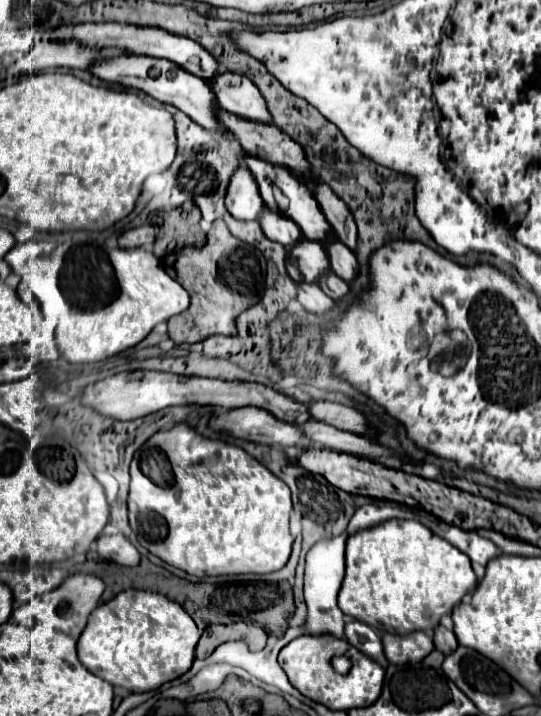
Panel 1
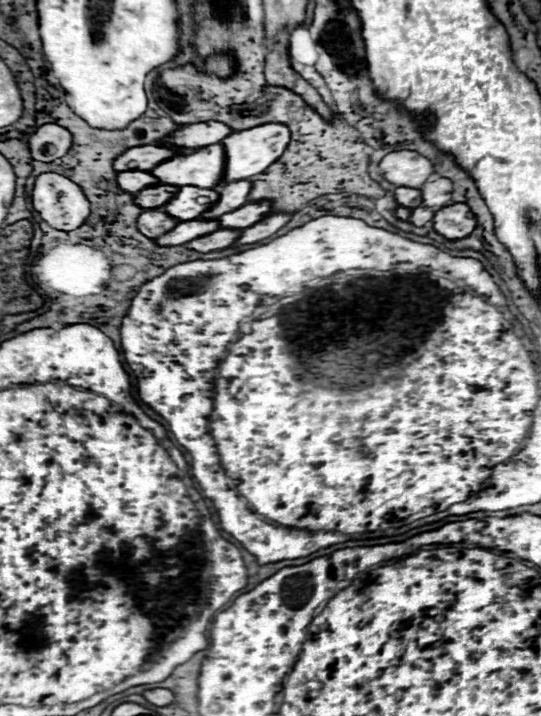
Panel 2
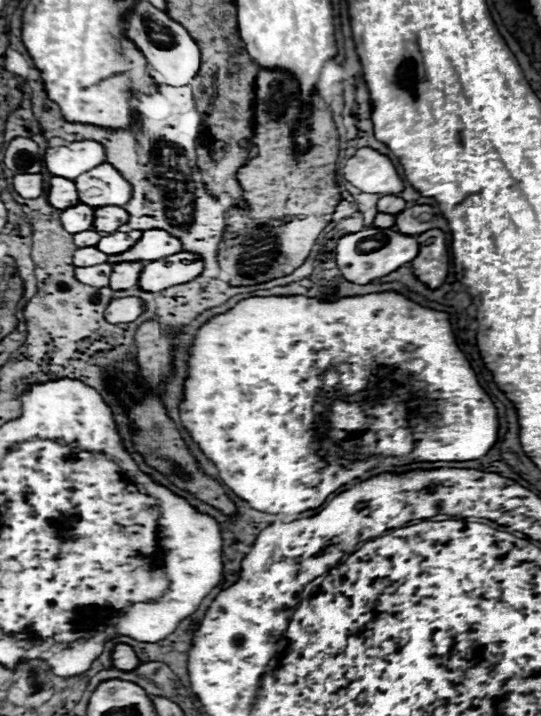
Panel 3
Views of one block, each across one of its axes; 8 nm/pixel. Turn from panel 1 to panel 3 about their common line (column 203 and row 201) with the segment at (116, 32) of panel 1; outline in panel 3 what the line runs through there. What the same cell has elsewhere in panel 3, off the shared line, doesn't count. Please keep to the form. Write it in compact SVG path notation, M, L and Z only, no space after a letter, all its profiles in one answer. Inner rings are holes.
M52 178L50 188L48 188L48 204L54 206L56 210L66 210L78 204L78 194L76 186L72 180L62 180L62 178Z

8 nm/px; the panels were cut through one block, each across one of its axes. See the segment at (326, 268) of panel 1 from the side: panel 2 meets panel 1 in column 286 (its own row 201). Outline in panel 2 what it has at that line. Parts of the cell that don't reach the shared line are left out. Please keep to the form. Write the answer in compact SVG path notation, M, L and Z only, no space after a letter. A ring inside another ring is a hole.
M268 200L248 202L242 208L238 208L238 212L228 212L226 216L222 216L220 226L222 228L250 228L258 220L264 220L270 214L270 210L272 210L272 204Z

